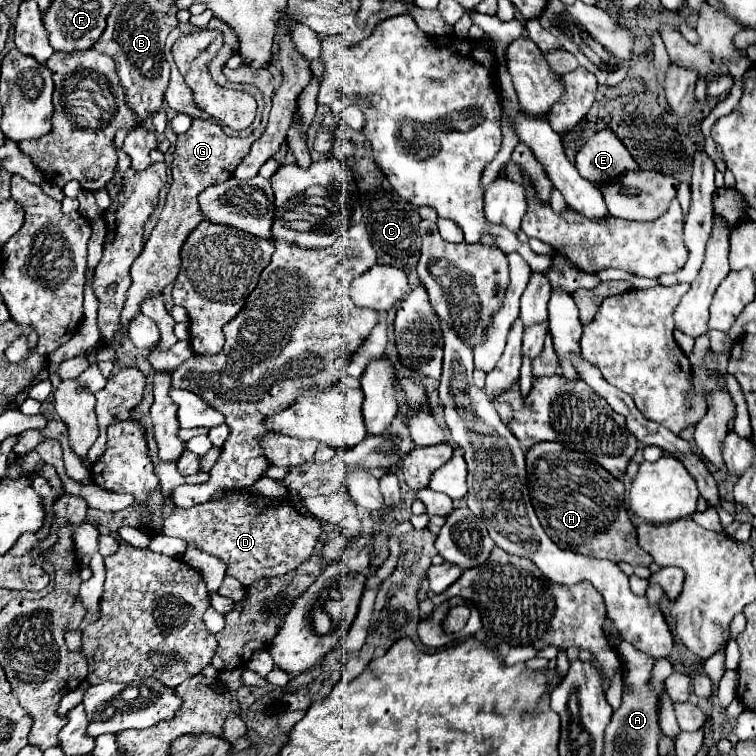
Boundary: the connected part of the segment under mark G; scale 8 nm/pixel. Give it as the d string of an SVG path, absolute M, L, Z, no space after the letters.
M241 65L239 69L223 69L225 77L232 83L247 83L257 85L261 91L265 91L265 111L263 111L263 121L261 125L249 135L249 137L229 137L221 131L221 127L213 127L213 123L207 123L203 119L193 119L193 125L187 133L177 137L177 145L173 151L173 185L167 193L167 203L159 215L159 221L143 249L143 253L137 257L137 261L131 267L131 277L133 283L129 287L127 293L127 305L123 309L121 315L121 327L115 333L115 341L121 343L121 333L123 327L129 325L129 321L139 313L141 301L151 295L151 293L159 293L163 291L165 285L169 285L181 267L181 245L185 243L185 239L189 237L189 231L193 231L205 217L201 215L199 203L197 203L197 195L201 191L205 191L207 187L225 181L233 175L235 167L243 161L243 157L249 153L249 147L255 139L261 137L261 133L265 131L267 125L267 113L271 109L271 95L273 95L273 75L267 69L253 69L253 67L245 67Z

